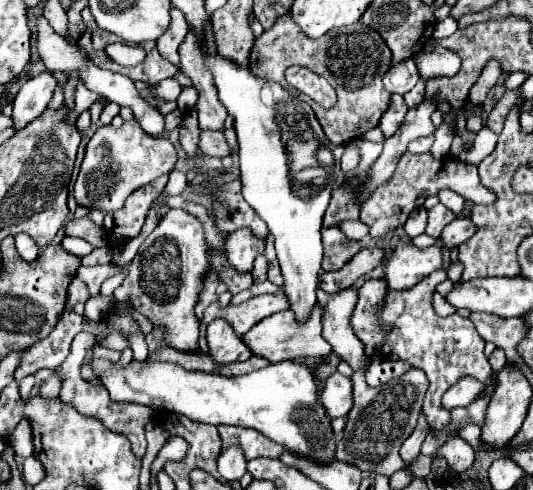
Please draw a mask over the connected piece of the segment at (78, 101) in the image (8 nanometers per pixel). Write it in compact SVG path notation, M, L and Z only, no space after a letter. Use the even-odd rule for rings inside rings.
M79 81L77 91L75 91L75 107L73 107L73 111L69 113L69 123L75 123L75 121L77 121L77 117L79 117L85 109L89 109L93 103L103 101L103 99L105 99L103 95L97 95L97 93L89 91L89 89Z

